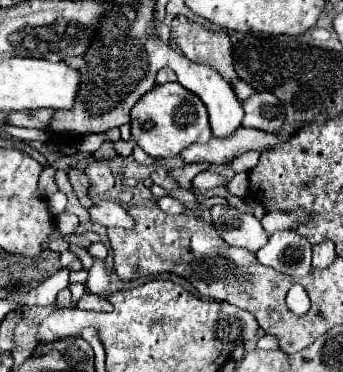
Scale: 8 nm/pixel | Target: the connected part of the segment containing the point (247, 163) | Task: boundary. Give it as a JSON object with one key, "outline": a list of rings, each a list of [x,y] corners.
{"outline":[[[249,151],[249,153],[239,155],[239,157],[231,163],[231,167],[233,167],[237,173],[241,173],[241,171],[251,171],[251,167],[255,167],[257,161],[259,161],[259,151]]]}

